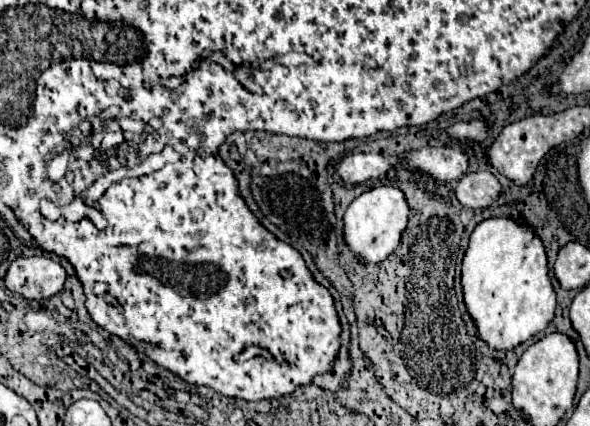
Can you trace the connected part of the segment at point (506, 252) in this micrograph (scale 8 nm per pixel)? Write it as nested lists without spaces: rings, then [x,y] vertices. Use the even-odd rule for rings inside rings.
[[[490,218],[480,222],[468,242],[462,258],[462,296],[466,310],[476,326],[476,336],[492,350],[512,350],[542,332],[554,318],[556,294],[548,278],[546,252],[540,238],[528,224],[518,224],[512,218]]]

